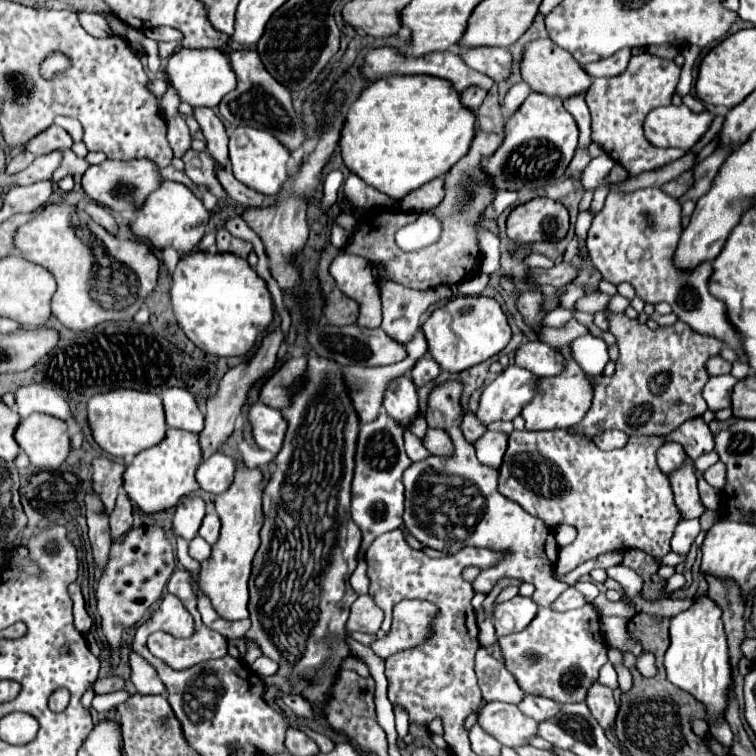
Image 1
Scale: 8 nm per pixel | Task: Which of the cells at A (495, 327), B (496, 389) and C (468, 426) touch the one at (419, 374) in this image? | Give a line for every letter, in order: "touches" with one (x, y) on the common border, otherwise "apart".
A: touches (434, 359)
B: apart
C: apart

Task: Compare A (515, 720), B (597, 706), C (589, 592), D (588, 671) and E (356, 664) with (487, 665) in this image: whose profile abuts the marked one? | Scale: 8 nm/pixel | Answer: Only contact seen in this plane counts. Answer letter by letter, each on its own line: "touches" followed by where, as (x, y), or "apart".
A: touches (502, 701)
B: apart
C: apart
D: touches (513, 675)
E: apart

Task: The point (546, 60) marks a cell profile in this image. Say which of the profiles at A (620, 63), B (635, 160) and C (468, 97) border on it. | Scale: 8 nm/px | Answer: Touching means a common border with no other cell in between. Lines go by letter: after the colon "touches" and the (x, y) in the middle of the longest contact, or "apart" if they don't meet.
A: touches (587, 73)
B: touches (589, 87)
C: apart

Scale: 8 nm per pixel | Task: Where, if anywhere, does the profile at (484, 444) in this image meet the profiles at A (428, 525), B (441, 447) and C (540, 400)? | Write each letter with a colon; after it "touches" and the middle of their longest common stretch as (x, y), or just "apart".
A: touches (482, 462)
B: apart
C: apart

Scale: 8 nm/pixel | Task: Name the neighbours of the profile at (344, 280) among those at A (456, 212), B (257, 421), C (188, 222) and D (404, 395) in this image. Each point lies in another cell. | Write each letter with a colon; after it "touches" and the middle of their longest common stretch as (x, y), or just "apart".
A: touches (358, 254)
B: apart
C: apart
D: apart

